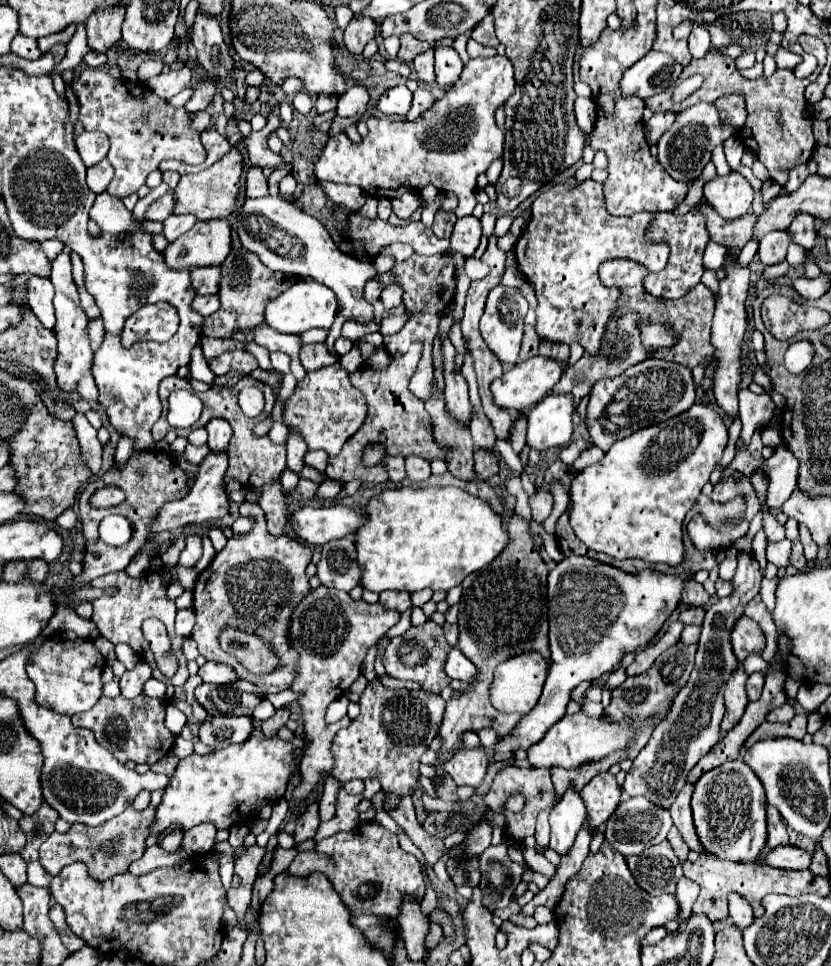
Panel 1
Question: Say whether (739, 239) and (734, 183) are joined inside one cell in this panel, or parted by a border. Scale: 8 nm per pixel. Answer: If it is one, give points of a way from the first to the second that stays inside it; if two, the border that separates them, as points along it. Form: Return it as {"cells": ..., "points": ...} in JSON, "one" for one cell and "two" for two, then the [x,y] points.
{"cells":"two","points":[[702,201],[712,206],[718,215],[721,215],[728,221],[739,219],[751,211]]}

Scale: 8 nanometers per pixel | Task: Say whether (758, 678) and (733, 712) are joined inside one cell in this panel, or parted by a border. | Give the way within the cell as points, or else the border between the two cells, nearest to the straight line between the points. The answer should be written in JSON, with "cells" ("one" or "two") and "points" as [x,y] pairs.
{"cells":"two","points":[[749,674],[748,680],[745,684],[746,695],[749,702]]}

